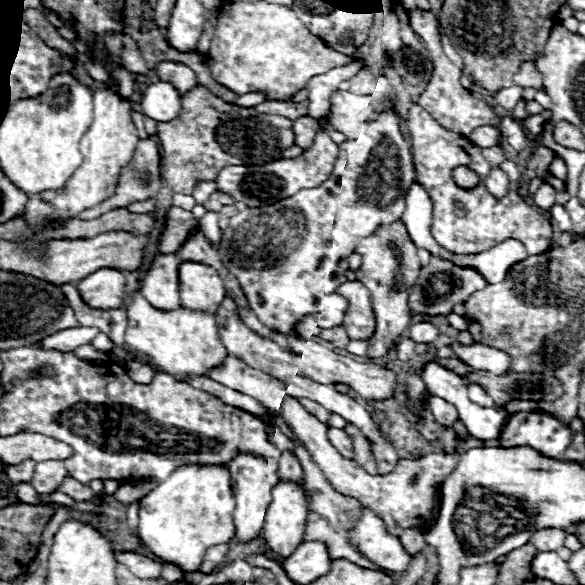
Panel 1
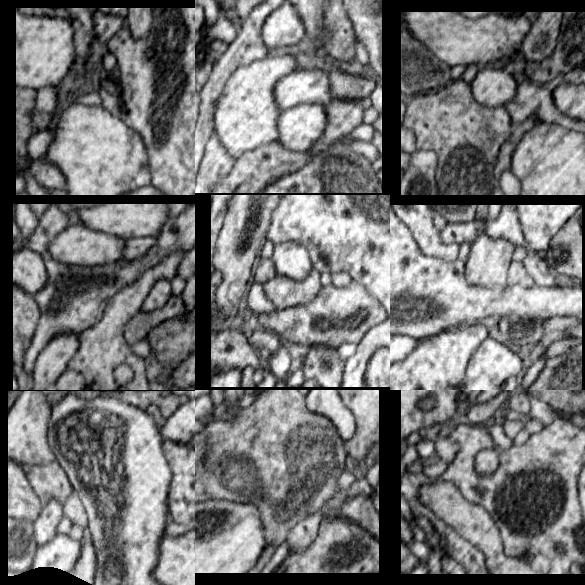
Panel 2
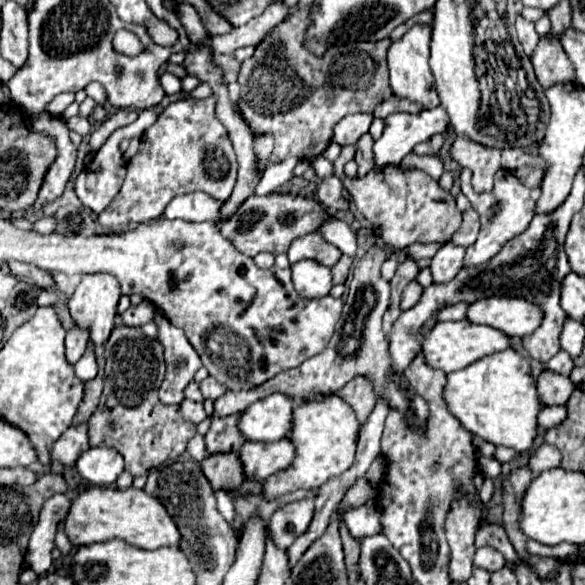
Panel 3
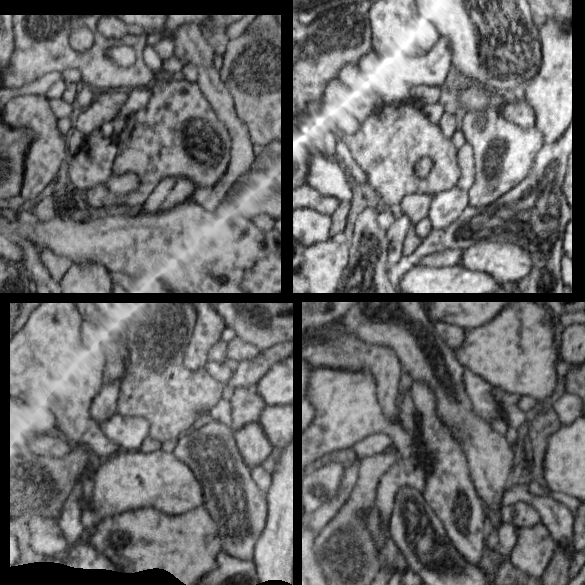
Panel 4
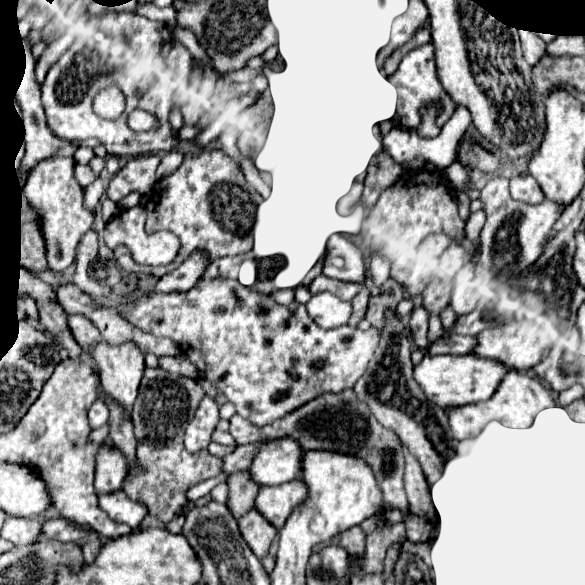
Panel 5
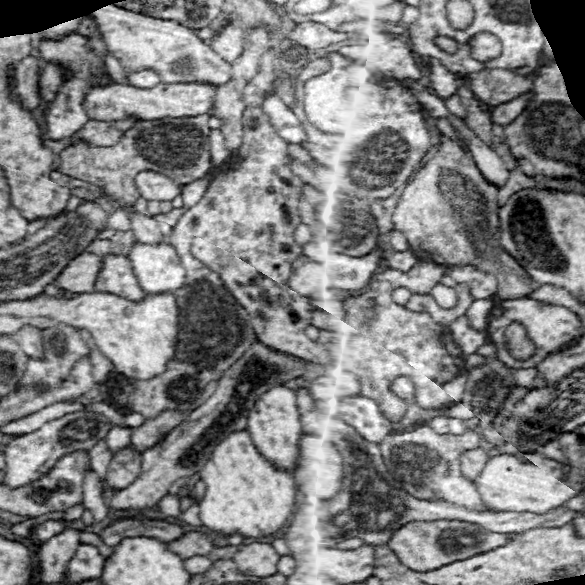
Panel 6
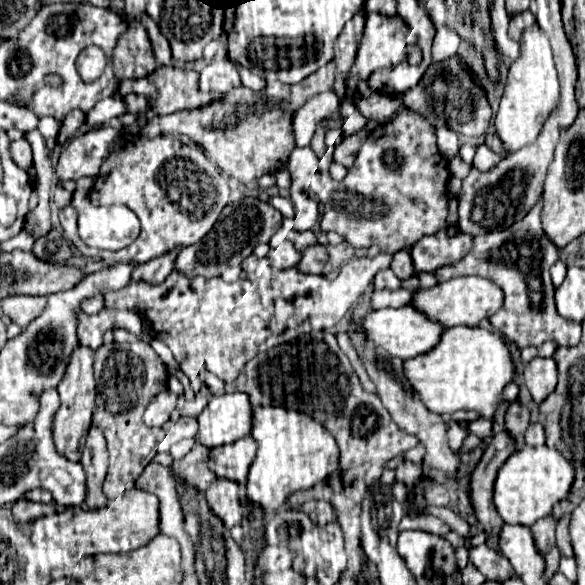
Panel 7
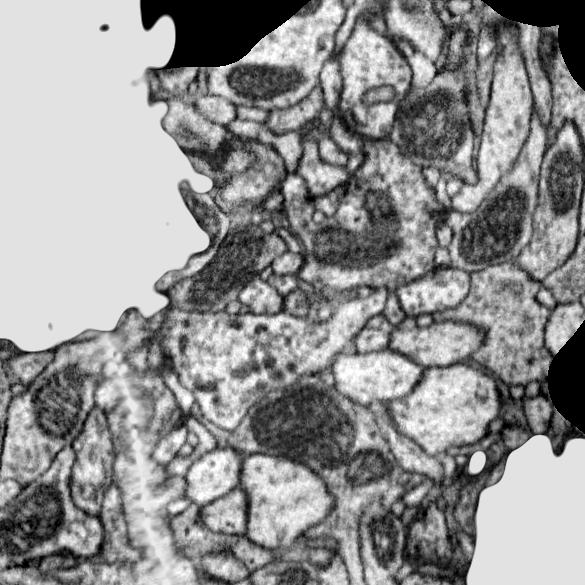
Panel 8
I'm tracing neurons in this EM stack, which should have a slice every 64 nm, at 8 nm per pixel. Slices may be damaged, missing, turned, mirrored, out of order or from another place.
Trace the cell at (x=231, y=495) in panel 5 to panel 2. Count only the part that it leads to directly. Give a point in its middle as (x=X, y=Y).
(x=344, y=114)

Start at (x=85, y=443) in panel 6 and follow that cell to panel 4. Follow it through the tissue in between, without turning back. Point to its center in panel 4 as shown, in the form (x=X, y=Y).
(x=415, y=528)

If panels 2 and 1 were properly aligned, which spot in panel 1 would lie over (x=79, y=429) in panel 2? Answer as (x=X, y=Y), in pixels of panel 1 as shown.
(x=473, y=530)

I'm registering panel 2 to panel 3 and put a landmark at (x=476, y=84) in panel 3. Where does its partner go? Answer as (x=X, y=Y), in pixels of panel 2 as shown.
(x=123, y=466)

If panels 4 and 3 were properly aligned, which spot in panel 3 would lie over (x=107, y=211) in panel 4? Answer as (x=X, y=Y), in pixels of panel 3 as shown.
(x=117, y=230)

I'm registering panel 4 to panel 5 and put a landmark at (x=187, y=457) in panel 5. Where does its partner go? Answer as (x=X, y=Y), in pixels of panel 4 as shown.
(x=185, y=377)

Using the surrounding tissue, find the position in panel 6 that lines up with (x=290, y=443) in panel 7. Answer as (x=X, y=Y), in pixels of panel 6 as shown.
(x=142, y=325)

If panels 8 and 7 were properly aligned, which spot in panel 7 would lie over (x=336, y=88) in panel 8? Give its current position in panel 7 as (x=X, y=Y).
(x=347, y=65)

